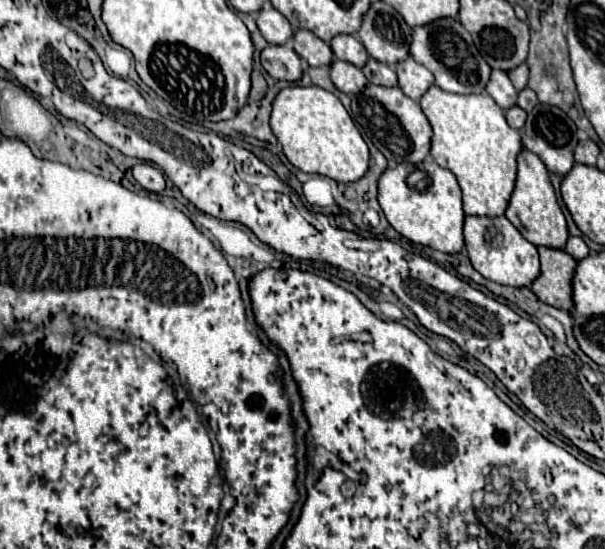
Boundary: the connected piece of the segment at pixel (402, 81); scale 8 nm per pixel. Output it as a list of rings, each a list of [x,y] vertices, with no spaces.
[[[412,57],[398,61],[394,65],[394,71],[398,75],[398,87],[414,101],[418,101],[422,93],[434,83],[434,75],[424,65],[416,63]]]

